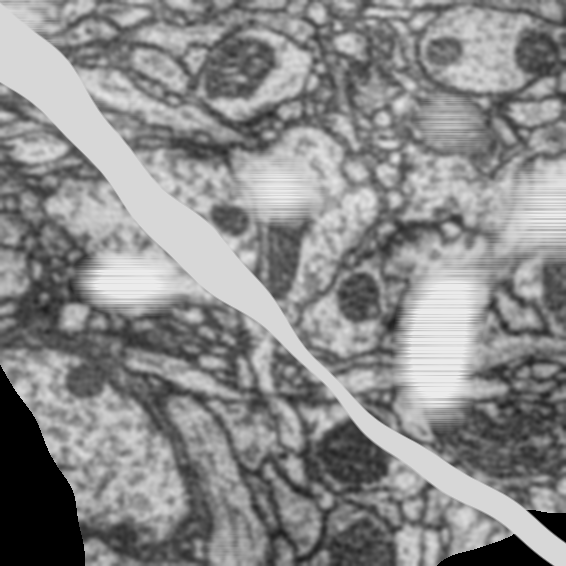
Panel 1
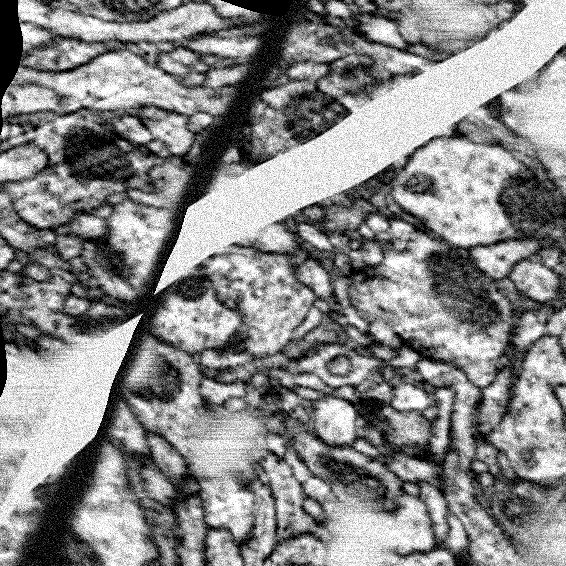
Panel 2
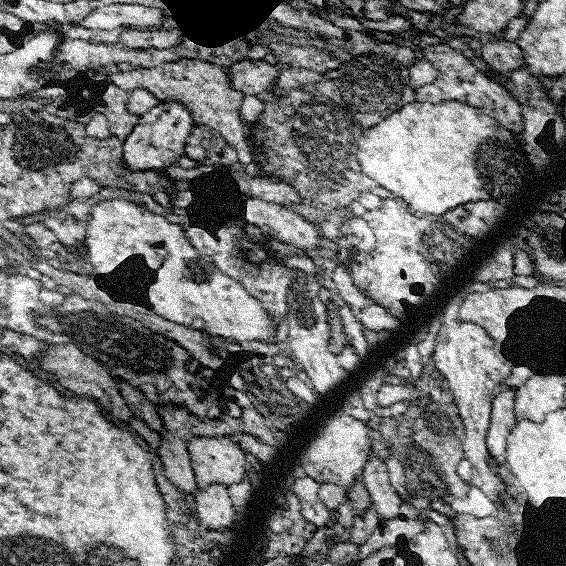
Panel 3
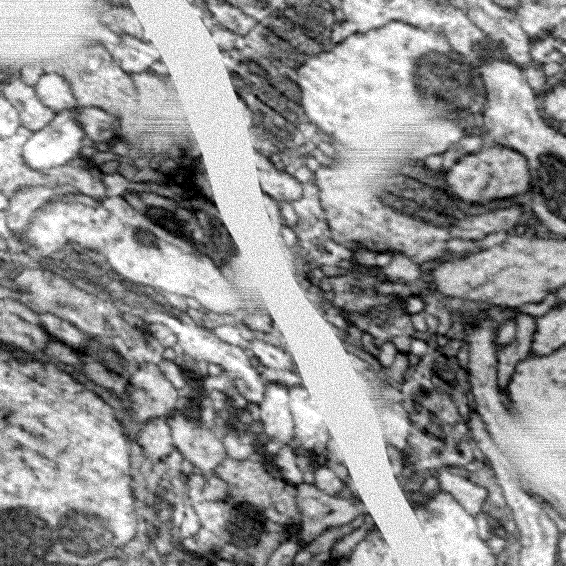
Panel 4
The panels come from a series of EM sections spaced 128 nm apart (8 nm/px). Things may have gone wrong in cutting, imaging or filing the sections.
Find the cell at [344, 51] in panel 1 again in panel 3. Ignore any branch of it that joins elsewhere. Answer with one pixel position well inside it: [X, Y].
[251, 78]

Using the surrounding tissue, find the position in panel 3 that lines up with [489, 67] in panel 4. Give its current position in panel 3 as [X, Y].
[537, 157]

